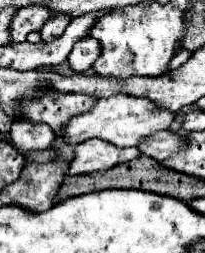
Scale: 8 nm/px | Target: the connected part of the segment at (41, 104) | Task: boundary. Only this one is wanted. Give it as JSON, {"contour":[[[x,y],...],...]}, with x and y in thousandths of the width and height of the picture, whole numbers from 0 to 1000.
{"contour":[[[205,352],[205,383],[137,399],[117,415],[117,470],[166,486],[234,486],[273,534],[302,526],[332,462],[410,447],[429,415],[468,407],[468,383],[380,375],[380,368],[254,368],[254,352]]]}

